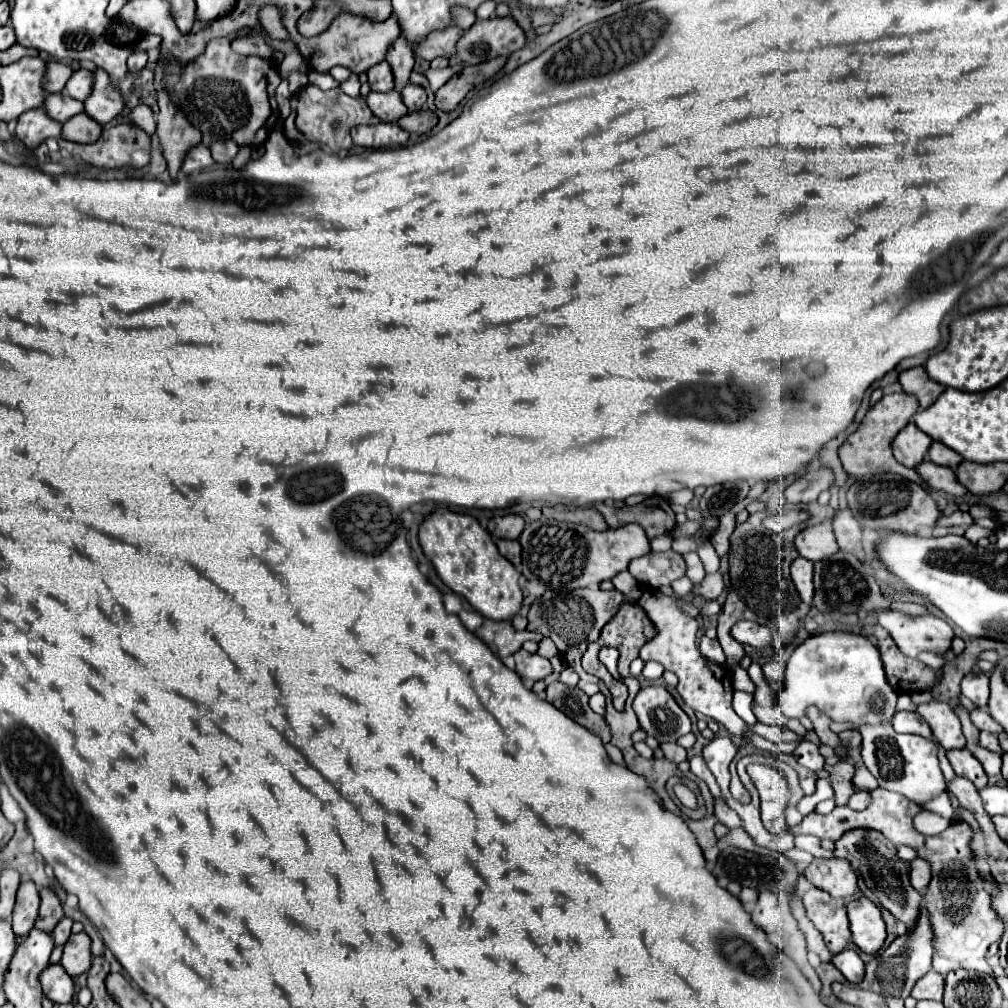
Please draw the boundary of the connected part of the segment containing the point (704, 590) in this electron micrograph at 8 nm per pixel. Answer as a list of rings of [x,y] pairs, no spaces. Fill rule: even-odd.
[[[713,573],[713,575],[707,575],[703,579],[703,583],[699,585],[699,593],[707,599],[717,599],[719,593],[723,591],[723,577],[721,573]]]

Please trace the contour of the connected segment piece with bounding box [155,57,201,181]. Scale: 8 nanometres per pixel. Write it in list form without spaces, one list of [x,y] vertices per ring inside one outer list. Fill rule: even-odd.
[[[159,57],[155,67],[155,91],[159,101],[159,115],[157,115],[157,137],[163,147],[163,155],[169,165],[171,179],[175,181],[183,163],[185,153],[201,141],[199,129],[187,123],[183,111],[173,107],[167,89],[163,87],[163,57]]]

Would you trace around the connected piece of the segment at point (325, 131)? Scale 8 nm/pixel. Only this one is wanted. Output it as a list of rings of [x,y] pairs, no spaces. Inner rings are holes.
[[[307,85],[303,91],[297,93],[295,103],[297,103],[297,107],[295,107],[295,111],[297,111],[295,125],[297,125],[297,129],[303,135],[339,135],[339,139],[343,139],[343,145],[341,147],[345,147],[345,149],[349,149],[353,145],[351,143],[351,137],[349,137],[349,129],[351,127],[361,125],[361,123],[365,123],[365,125],[379,123],[379,119],[367,107],[367,101],[365,101],[363,95],[349,97],[339,87],[337,89],[331,89],[331,91],[321,91],[315,85]],[[335,121],[339,123],[337,127],[333,127]]]

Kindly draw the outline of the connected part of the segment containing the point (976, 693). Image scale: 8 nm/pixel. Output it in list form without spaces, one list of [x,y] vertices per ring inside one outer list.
[[[969,673],[961,681],[961,693],[969,697],[977,707],[985,709],[989,699],[989,677],[985,673]]]

